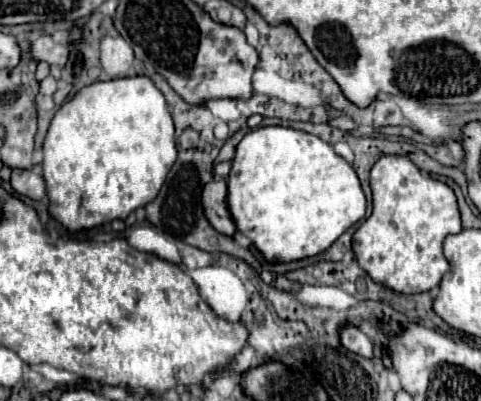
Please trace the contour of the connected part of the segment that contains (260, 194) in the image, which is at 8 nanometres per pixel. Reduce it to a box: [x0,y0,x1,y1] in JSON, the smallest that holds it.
[227,127,367,263]

